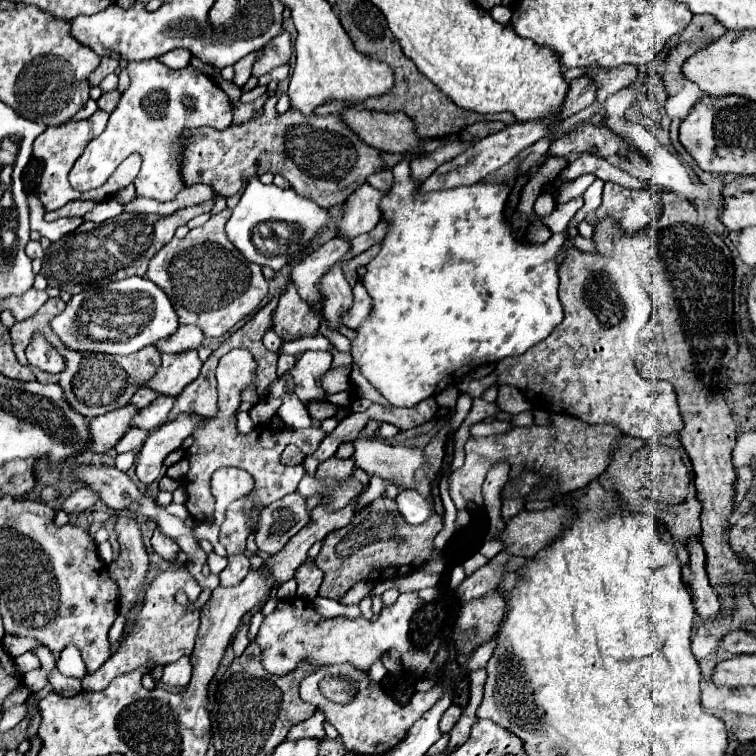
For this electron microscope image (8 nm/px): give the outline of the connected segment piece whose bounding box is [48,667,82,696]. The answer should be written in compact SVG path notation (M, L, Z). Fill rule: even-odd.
M56 667L52 672L50 672L48 680L53 686L54 692L62 694L62 696L72 696L72 694L76 694L76 692L80 692L80 690L82 690L82 686L80 686L80 680L78 680L78 678L62 676Z

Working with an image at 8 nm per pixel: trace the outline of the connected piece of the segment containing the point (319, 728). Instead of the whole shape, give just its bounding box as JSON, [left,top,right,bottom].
[286,710,324,740]

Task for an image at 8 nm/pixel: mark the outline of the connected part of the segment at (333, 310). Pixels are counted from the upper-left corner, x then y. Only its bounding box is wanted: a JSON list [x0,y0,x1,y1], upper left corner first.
[320,264,352,330]

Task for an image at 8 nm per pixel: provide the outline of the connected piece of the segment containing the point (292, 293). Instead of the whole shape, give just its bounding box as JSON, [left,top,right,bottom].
[274,284,320,340]

